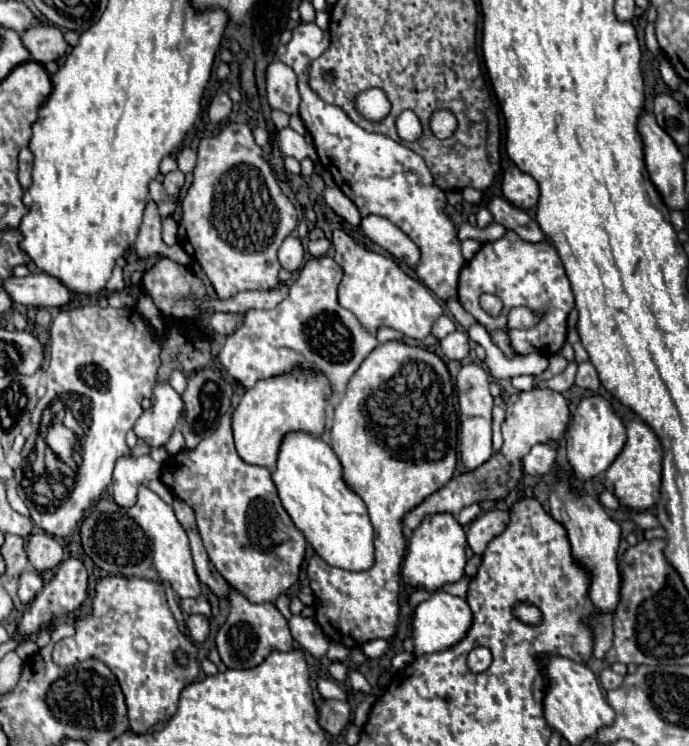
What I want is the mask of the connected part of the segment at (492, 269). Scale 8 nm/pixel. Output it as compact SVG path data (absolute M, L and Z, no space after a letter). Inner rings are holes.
M506 229L502 239L484 243L480 251L462 267L458 283L458 301L482 327L486 327L486 331L506 329L506 315L512 307L518 305L526 305L542 313L542 321L532 329L508 329L510 345L516 353L542 351L546 355L552 355L554 351L560 351L566 341L566 317L574 309L574 295L554 245L546 239L538 243L524 241L512 229ZM482 293L492 293L504 303L504 309L498 317L488 315L480 307L478 299Z

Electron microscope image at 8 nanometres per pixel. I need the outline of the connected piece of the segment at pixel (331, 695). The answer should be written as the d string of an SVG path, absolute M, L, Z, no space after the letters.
M326 677L318 679L318 693L324 699L346 699L346 697L342 697L342 689L332 679L326 679Z

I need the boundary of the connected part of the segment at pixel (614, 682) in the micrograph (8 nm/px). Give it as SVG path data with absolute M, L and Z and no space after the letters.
M608 667L608 669L604 669L604 671L600 673L600 683L602 683L602 687L604 687L606 691L608 691L608 689L614 689L614 687L620 687L622 675L614 673L614 671Z

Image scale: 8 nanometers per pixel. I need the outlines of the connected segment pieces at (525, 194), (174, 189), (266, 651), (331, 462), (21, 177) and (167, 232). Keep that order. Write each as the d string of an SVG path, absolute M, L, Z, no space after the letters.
M510 165L502 175L502 193L504 199L508 199L518 209L532 209L538 203L538 183L522 173L516 165Z
M172 171L172 173L168 173L166 177L164 177L164 181L162 181L162 185L164 185L164 189L166 189L166 195L178 195L178 191L180 191L180 187L184 185L184 173L182 171Z
M236 589L230 591L230 615L226 623L216 633L216 647L230 669L250 669L260 665L272 651L292 651L292 633L288 629L288 621L276 609L274 603L254 605L244 599Z
M300 431L288 433L280 445L272 479L294 525L326 563L346 571L368 571L374 565L374 529L366 503L344 481L342 465L328 443Z
M22 149L20 155L18 155L18 181L20 185L26 189L30 183L32 183L32 177L30 177L30 171L32 171L32 153L30 149Z
M166 217L162 219L162 239L166 245L174 245L176 243L176 229L178 229L178 223L174 221L174 217Z

